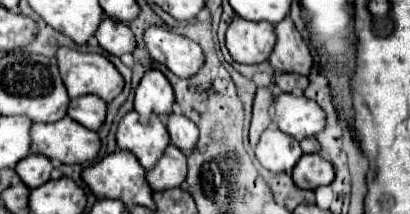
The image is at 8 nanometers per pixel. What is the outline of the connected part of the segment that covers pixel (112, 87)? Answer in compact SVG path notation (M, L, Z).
M61 47L57 51L57 63L71 99L99 95L105 103L111 103L125 87L121 73L103 55Z

